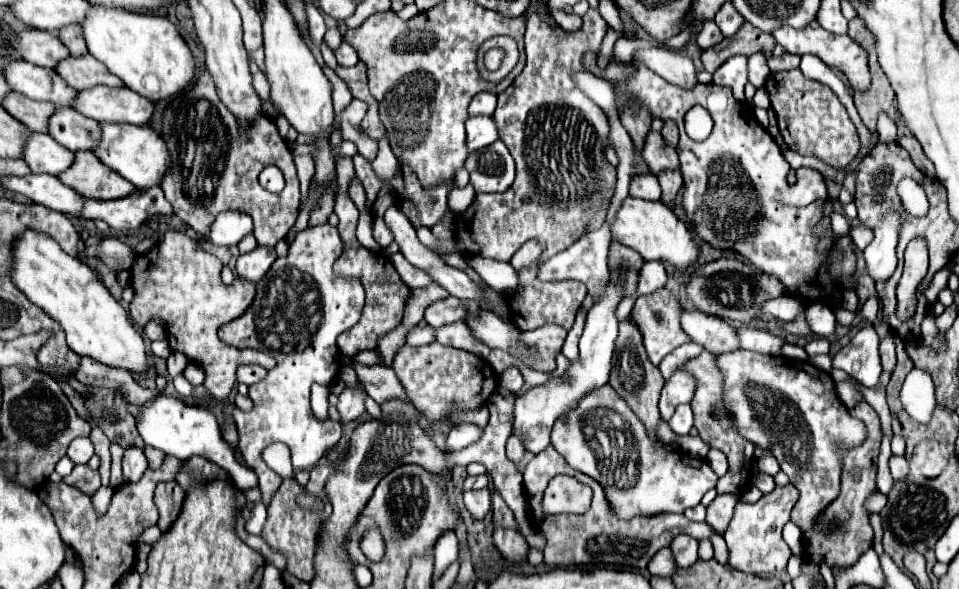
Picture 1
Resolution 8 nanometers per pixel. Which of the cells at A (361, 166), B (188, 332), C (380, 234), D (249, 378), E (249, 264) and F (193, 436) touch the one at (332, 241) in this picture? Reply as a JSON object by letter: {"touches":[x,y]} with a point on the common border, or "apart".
{"A":"apart","B":{"touches":[246,347]},"C":"apart","D":{"touches":[259,380]},"E":{"touches":[267,272]},"F":{"touches":[255,475]}}

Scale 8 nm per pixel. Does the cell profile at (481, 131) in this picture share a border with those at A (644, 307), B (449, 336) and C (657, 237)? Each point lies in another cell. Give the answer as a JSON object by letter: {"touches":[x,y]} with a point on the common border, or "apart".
{"A":"apart","B":"apart","C":"apart"}

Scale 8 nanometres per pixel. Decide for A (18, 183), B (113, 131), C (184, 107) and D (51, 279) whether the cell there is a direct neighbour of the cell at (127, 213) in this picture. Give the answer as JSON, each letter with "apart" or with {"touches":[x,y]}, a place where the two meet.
{"A":{"touches":[82,208]},"B":{"touches":[148,187]},"C":{"touches":[166,199]},"D":"apart"}

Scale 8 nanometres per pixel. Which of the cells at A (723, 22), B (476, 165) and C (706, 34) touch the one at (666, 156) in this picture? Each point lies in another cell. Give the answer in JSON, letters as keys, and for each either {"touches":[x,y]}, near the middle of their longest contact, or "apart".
{"A":"apart","B":"apart","C":"apart"}

